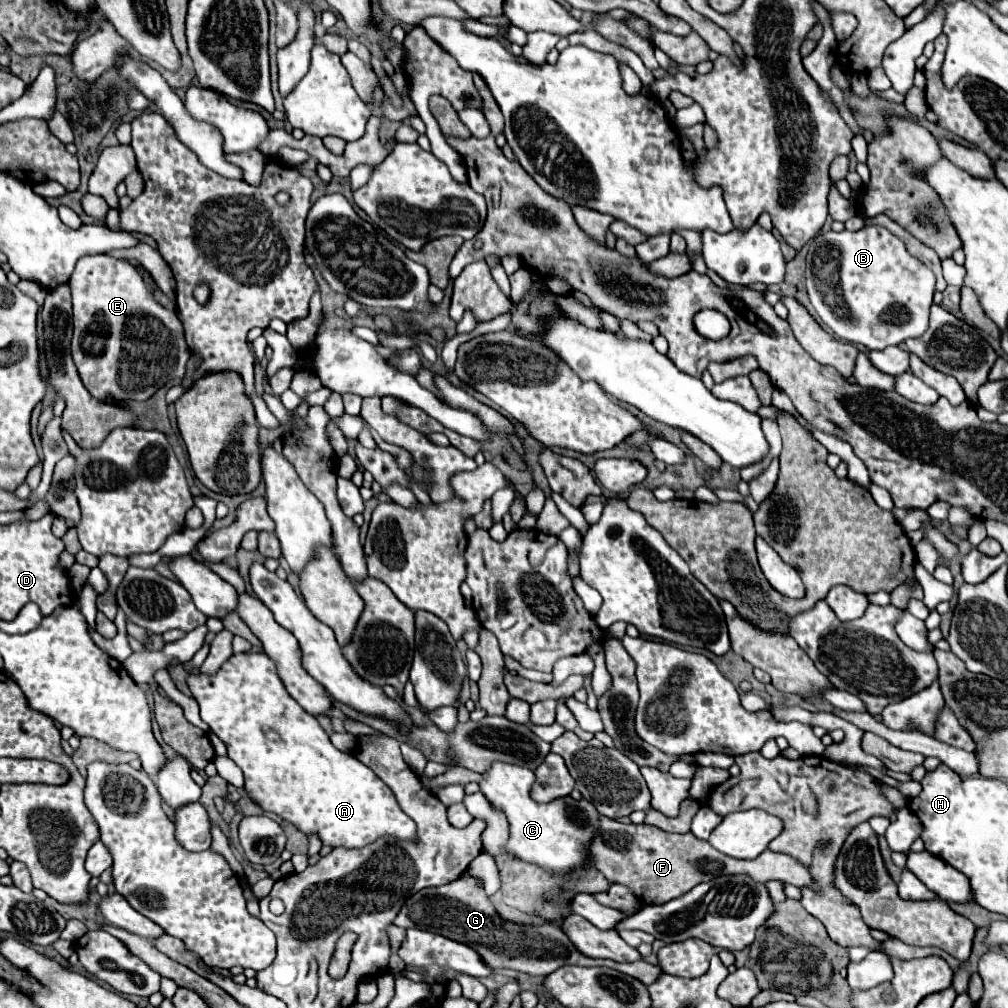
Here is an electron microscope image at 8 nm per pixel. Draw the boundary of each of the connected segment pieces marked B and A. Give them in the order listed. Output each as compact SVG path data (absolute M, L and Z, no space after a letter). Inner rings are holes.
M869 225L861 231L827 231L817 235L809 243L807 253L807 293L811 299L813 309L821 317L821 321L831 327L831 331L849 343L865 345L869 351L881 351L889 345L899 345L909 337L921 337L929 327L929 307L933 303L935 293L935 275L929 267L925 267L919 259L909 255L905 243L889 233L881 225ZM815 265L827 265L825 271L815 273ZM823 285L835 285L835 299L827 293L827 297L821 293Z
M233 653L215 675L191 671L187 675L187 685L193 699L199 703L201 719L225 743L227 757L243 771L245 793L265 811L291 821L305 835L317 833L321 841L331 847L359 849L383 835L415 839L415 823L401 811L391 789L367 765L331 745L329 735L317 719L303 711L303 707L287 693L275 665L265 653Z

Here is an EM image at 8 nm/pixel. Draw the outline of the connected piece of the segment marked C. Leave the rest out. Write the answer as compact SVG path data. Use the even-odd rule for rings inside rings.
M497 761L491 763L491 767L483 773L483 779L479 781L481 793L487 795L487 801L493 807L501 809L509 821L509 839L505 843L505 851L557 873L569 873L583 865L589 865L591 861L587 859L587 845L593 833L599 829L597 809L585 799L575 801L571 797L555 799L547 805L535 803L529 797L533 783L535 775L531 769Z

